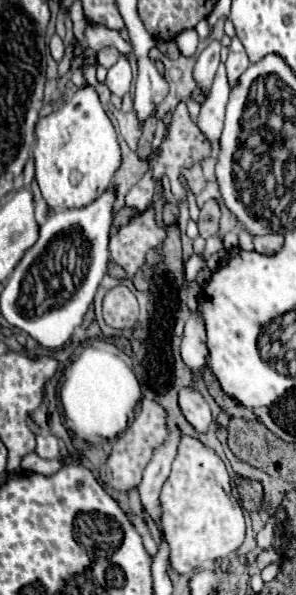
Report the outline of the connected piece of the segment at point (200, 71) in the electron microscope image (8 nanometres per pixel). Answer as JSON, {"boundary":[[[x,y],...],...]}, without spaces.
{"boundary":[[[211,40],[207,44],[207,48],[199,54],[197,64],[195,64],[195,80],[199,84],[199,88],[203,90],[203,94],[209,92],[213,76],[215,76],[215,68],[219,66],[219,50],[221,50],[221,42],[219,40]]]}

